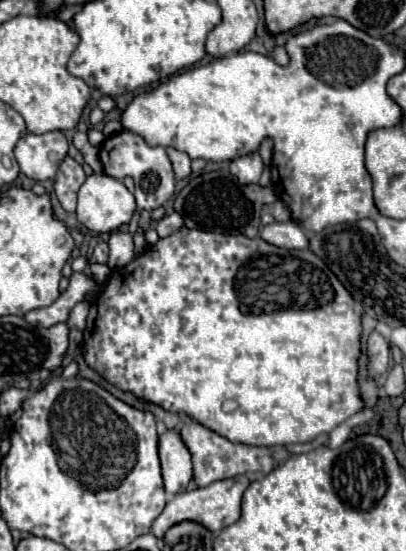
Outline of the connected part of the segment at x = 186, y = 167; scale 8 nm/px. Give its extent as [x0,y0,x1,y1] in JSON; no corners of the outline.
[167,146,191,180]

